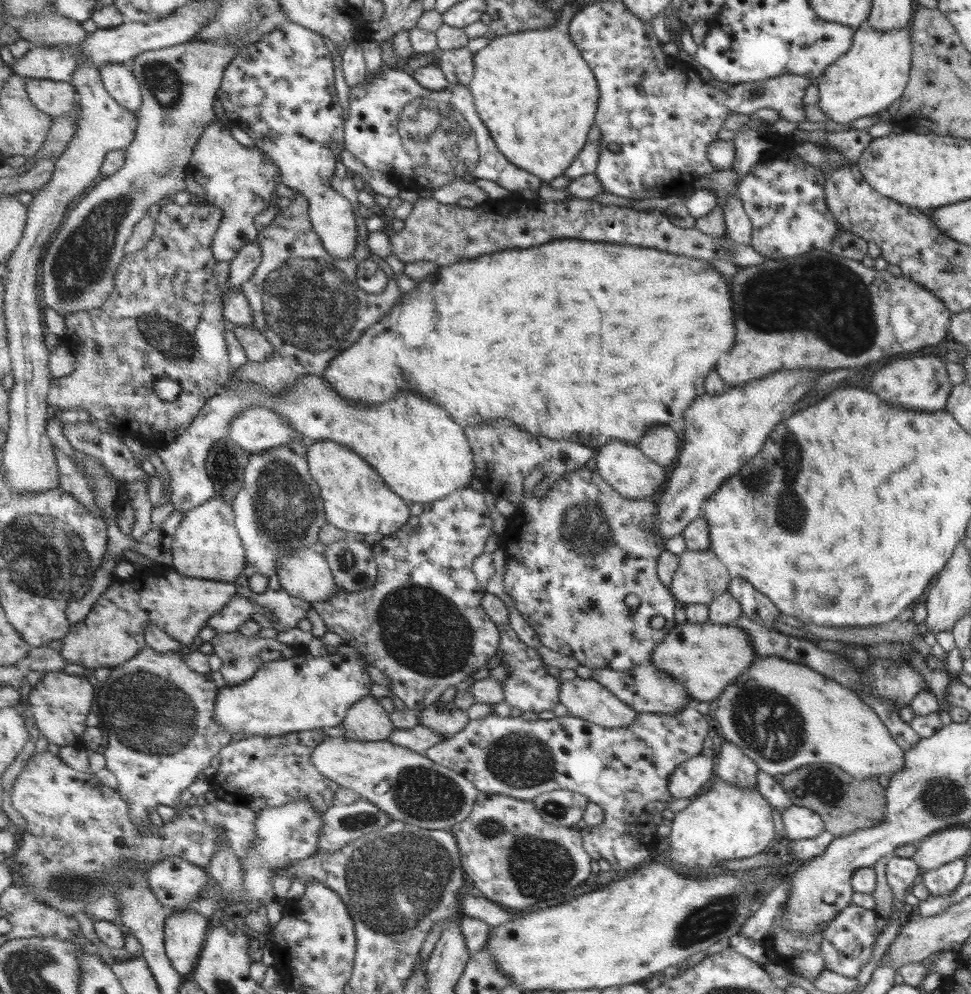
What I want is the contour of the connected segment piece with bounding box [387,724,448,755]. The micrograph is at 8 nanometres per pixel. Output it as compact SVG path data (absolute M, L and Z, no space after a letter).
M419 724L411 729L396 728L387 741L425 755L432 746L436 746L436 744L447 739L447 735L435 732L432 728Z

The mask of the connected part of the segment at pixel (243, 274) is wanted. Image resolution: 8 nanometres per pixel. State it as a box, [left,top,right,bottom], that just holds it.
[223,240,262,300]

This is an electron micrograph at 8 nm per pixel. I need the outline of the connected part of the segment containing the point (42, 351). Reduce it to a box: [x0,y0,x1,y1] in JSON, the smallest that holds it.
[3,61,138,493]

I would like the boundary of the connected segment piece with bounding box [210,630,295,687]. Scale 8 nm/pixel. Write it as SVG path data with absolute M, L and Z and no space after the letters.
M240 630L235 632L218 632L210 642L214 648L213 652L222 660L220 672L225 684L229 687L236 687L246 683L266 663L295 658L295 650L291 648L291 645L278 642L274 638L259 638L258 635L245 636Z

